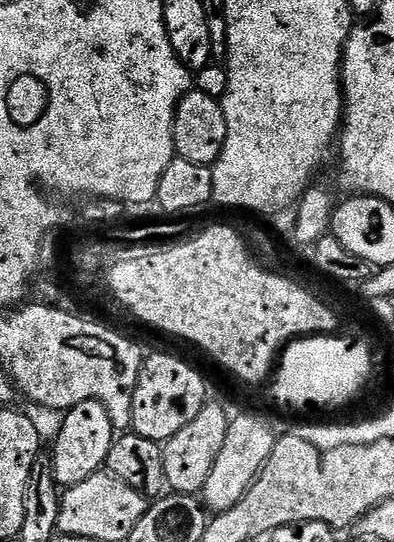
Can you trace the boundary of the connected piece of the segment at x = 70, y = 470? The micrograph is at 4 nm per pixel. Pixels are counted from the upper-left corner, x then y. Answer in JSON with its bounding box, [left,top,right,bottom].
[50,402,118,488]

